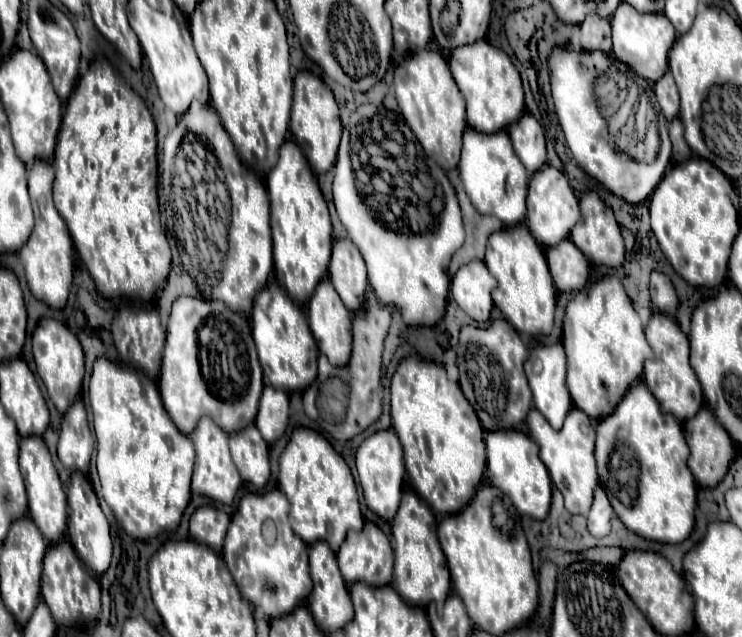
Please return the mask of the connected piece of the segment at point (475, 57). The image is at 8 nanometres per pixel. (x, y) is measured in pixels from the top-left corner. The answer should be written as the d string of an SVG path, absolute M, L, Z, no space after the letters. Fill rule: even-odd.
M485 39L471 45L461 45L451 51L449 67L459 91L465 97L467 125L471 129L477 129L481 133L495 133L497 129L503 129L509 123L517 121L521 111L525 111L519 71L503 49L493 47Z

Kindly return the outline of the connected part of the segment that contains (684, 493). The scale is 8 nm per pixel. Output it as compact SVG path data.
M635 381L617 403L613 413L601 417L601 421L597 423L595 461L599 471L599 483L625 527L645 539L653 539L659 543L681 543L689 537L695 525L697 487L693 481L693 473L689 473L687 457L689 447L685 445L681 421L677 421L677 417L673 417L671 413L661 411L659 401L653 397L651 389L643 381Z

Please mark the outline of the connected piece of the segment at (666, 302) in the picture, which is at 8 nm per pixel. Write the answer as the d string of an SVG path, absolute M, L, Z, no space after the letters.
M654 270L650 275L649 291L653 309L675 315L677 309L677 295L669 277L661 271Z

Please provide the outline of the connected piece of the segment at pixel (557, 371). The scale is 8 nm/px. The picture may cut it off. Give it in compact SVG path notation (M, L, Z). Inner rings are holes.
M561 341L553 343L553 345L541 345L533 351L533 357L541 363L541 367L533 365L535 361L527 361L525 363L525 373L529 377L529 387L533 391L533 403L535 409L541 411L545 415L545 419L553 425L553 429L561 429L565 415L569 413L569 409L573 407L569 389L567 389L567 361L565 361L565 349L561 345Z

